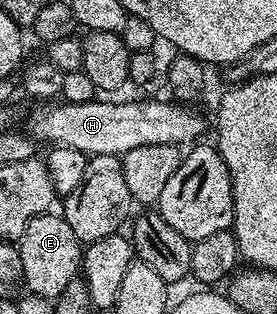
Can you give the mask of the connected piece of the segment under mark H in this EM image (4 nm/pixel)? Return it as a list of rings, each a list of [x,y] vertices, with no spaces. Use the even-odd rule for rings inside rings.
[[[96,99],[90,101],[89,103],[77,103],[76,105],[68,105],[66,103],[55,103],[59,105],[52,104],[50,107],[52,109],[47,109],[44,113],[39,113],[35,117],[35,122],[32,123],[31,129],[29,129],[30,136],[34,137],[36,142],[43,143],[43,141],[52,141],[50,144],[52,146],[58,147],[64,145],[70,149],[76,149],[81,151],[84,155],[105,155],[106,149],[115,149],[120,155],[133,151],[133,147],[141,147],[142,145],[152,145],[153,143],[161,143],[162,145],[174,145],[176,147],[183,147],[186,141],[194,142],[196,139],[194,137],[199,137],[203,133],[203,117],[199,113],[194,113],[194,108],[188,107],[186,104],[176,103],[174,100],[167,99],[167,101],[111,101],[115,99],[103,99],[107,101],[102,101],[102,99]]]

